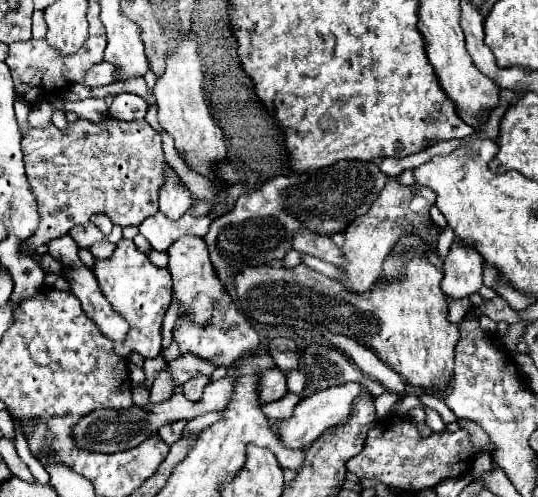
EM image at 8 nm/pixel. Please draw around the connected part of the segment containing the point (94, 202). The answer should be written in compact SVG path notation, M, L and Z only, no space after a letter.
M111 116L103 118L99 124L79 120L75 124L69 124L67 132L57 130L51 124L45 130L31 130L31 134L21 140L21 148L25 154L25 174L41 212L41 224L37 232L23 242L25 250L21 254L25 256L33 256L41 244L47 244L57 236L65 236L73 226L89 222L93 214L107 214L111 222L119 226L139 226L147 216L157 212L157 196L159 184L163 182L165 156L161 150L161 136L145 120L123 122Z

